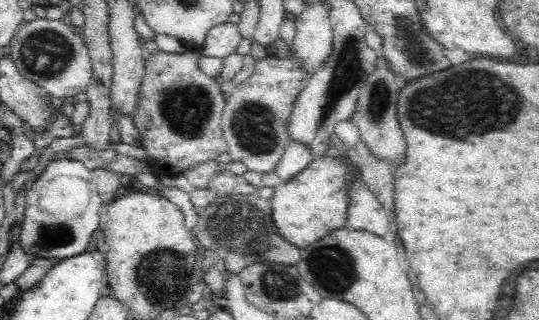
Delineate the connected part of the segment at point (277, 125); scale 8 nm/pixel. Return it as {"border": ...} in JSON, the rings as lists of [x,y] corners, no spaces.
{"border":[[[270,54],[258,61],[255,74],[235,85],[226,98],[221,127],[232,161],[242,163],[247,171],[255,173],[274,171],[290,144],[286,123],[294,101],[308,83],[309,77],[288,58],[279,59]]]}

